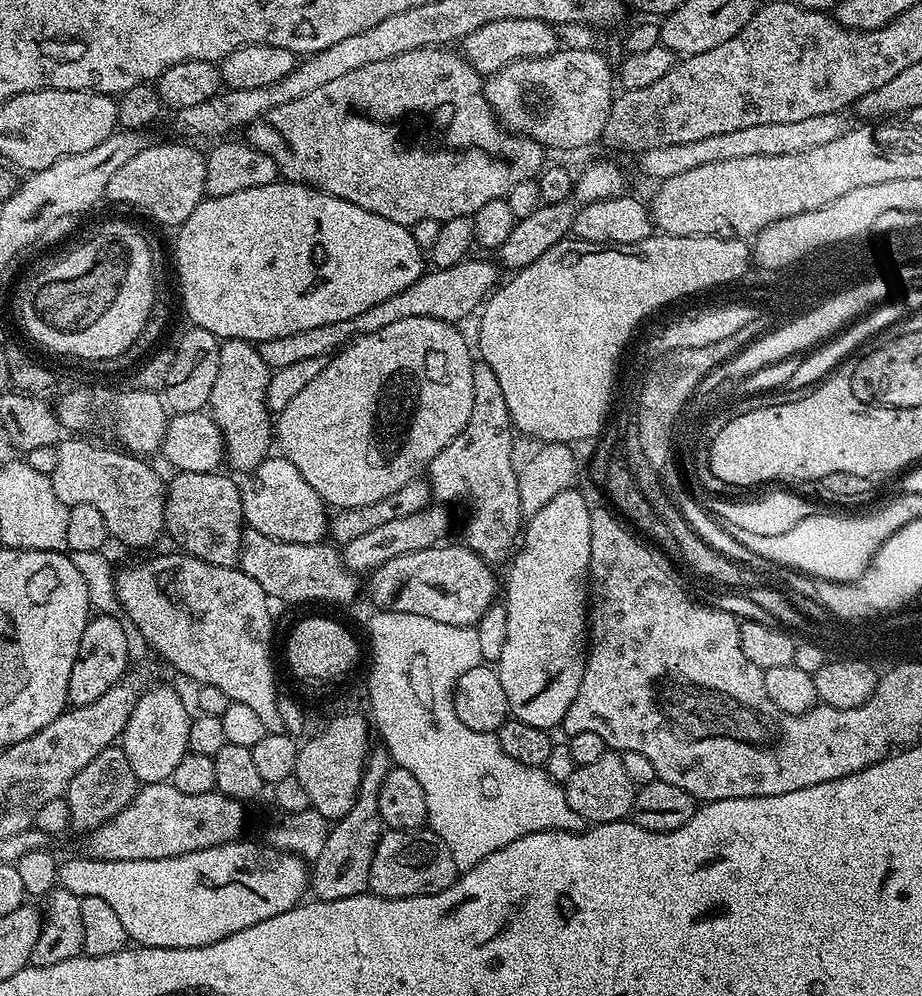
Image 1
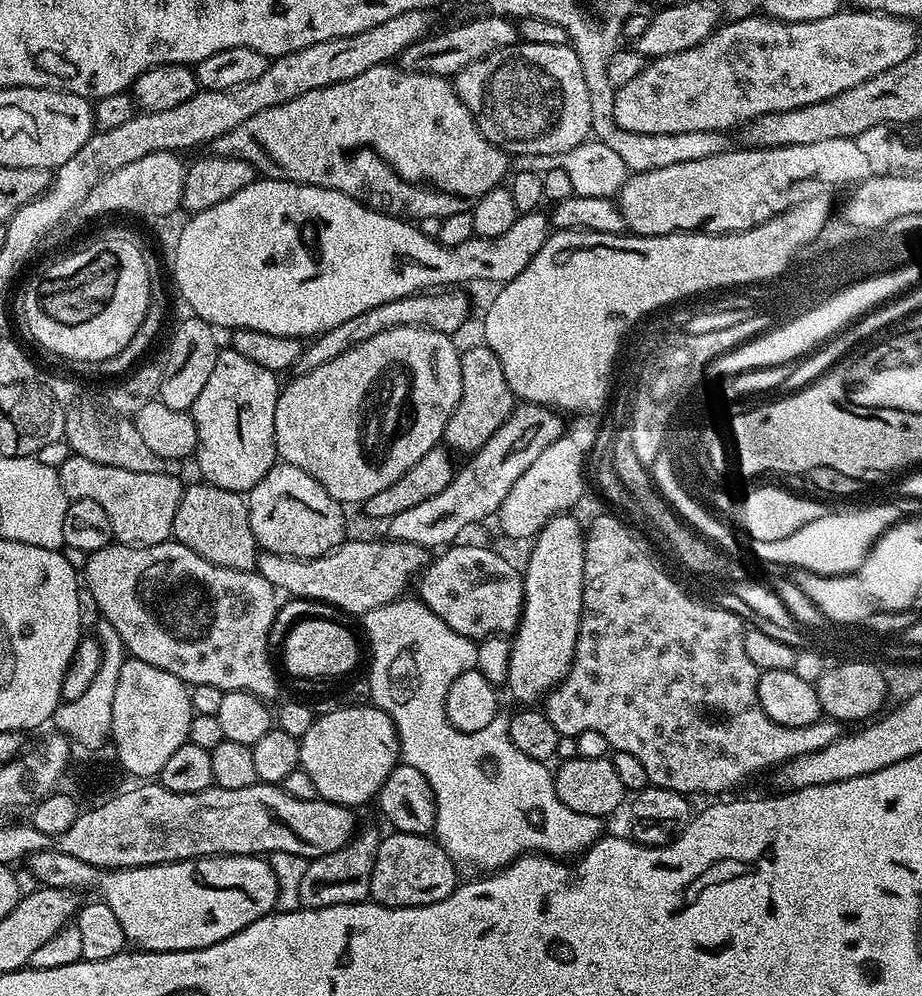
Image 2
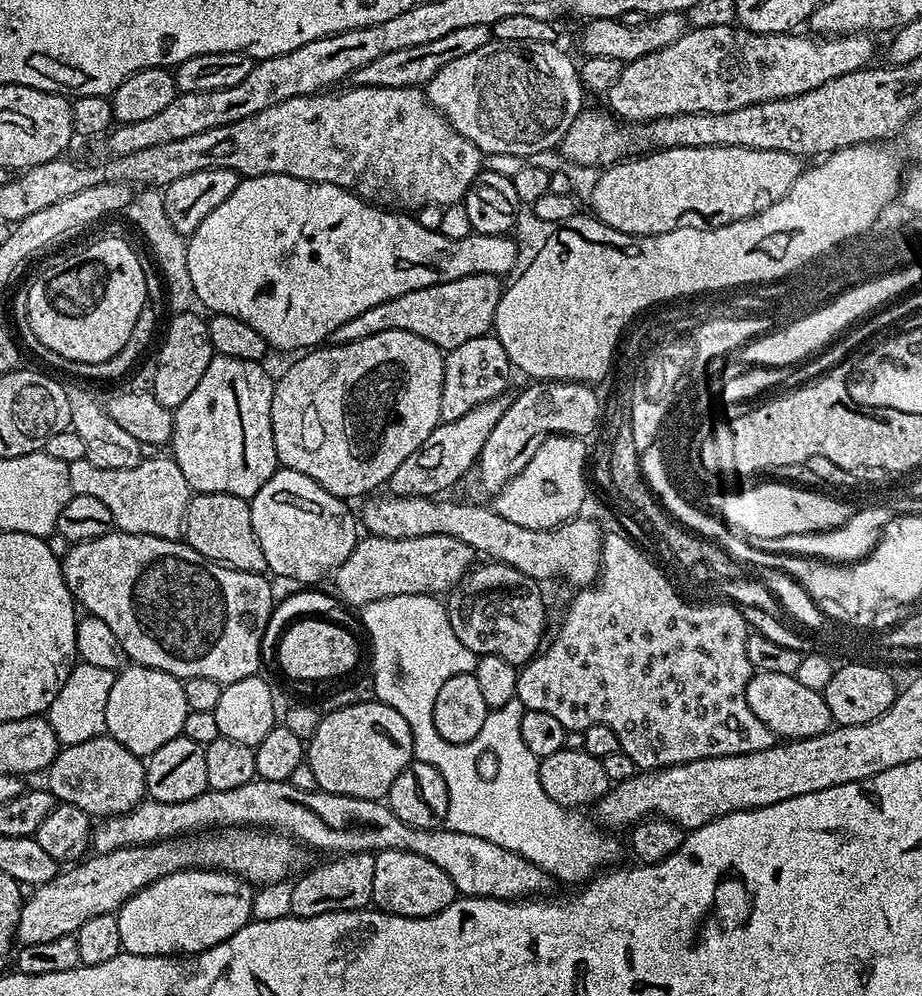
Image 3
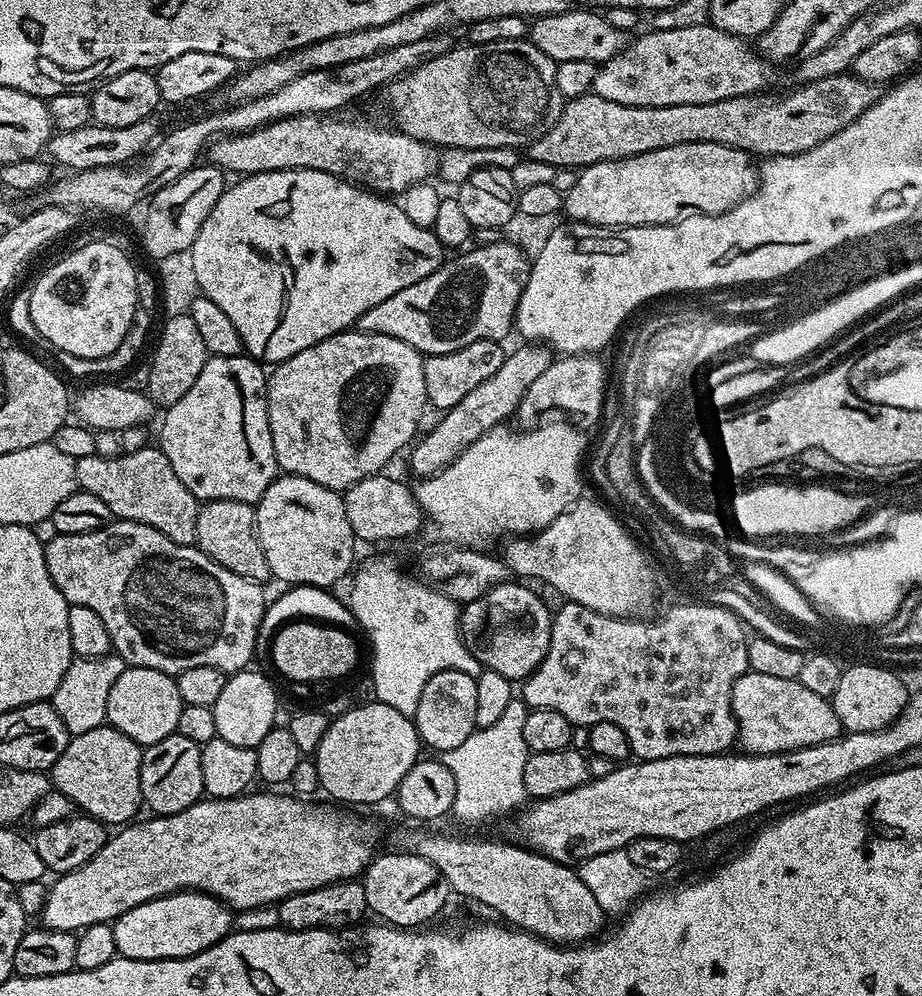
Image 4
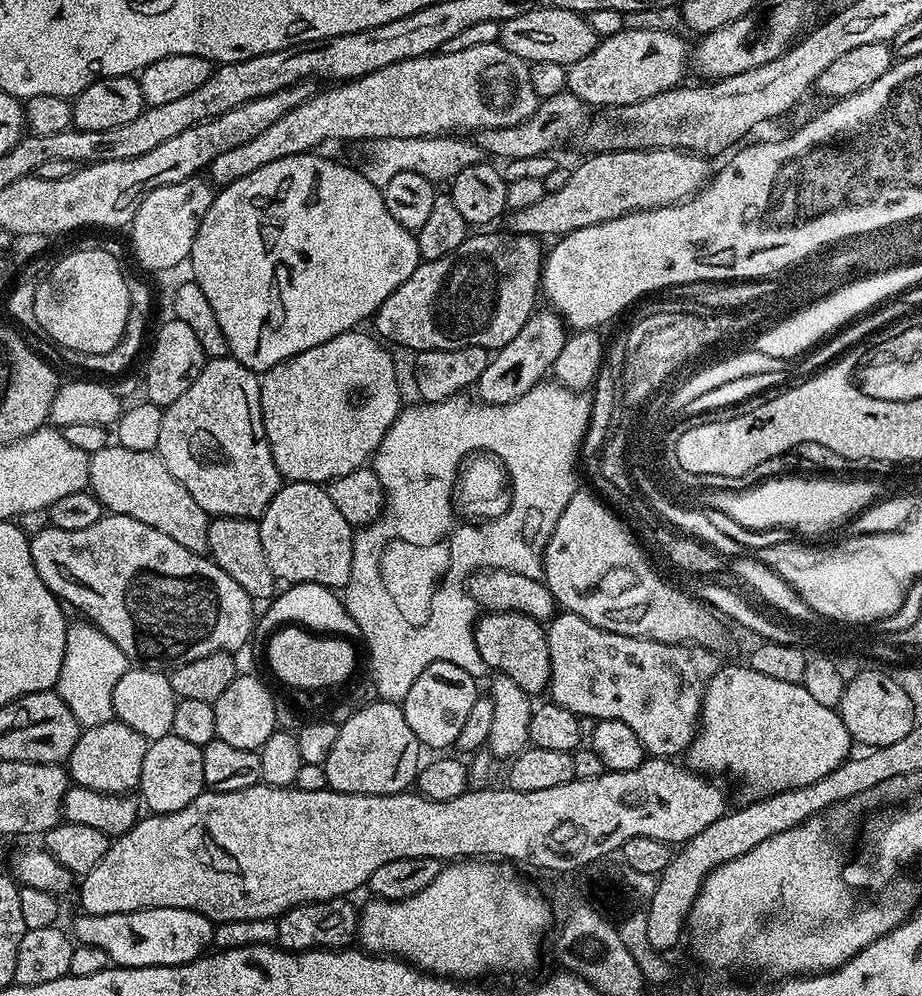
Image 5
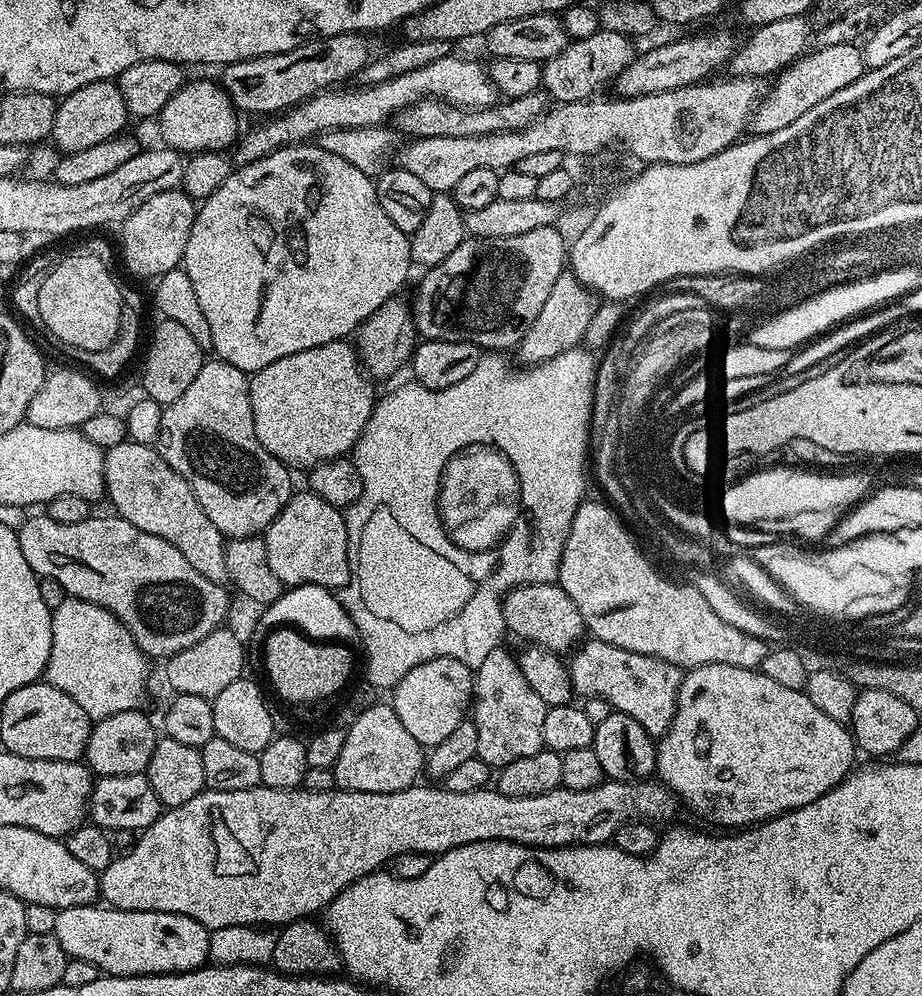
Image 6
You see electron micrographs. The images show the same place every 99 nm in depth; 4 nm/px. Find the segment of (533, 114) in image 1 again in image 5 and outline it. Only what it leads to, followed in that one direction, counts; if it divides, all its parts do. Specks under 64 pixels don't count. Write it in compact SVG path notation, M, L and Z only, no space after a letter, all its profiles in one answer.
M499 42L486 46L470 46L466 50L458 50L458 54L439 51L431 56L394 62L394 66L382 66L382 70L374 70L374 74L366 74L359 76L357 80L346 80L325 88L328 89L325 92L324 89L317 91L316 95L302 102L302 106L294 106L290 114L282 114L278 122L262 130L262 134L250 138L250 142L242 142L242 146L234 146L234 150L218 154L218 158L214 158L214 162L207 166L207 179L216 186L233 184L238 182L238 178L246 178L246 174L254 174L254 170L270 162L278 162L278 158L319 149L319 144L324 144L327 140L371 142L386 138L475 134L487 128L518 126L532 117L541 101L531 85L528 61L518 58L518 54L510 54L510 50L506 50Z

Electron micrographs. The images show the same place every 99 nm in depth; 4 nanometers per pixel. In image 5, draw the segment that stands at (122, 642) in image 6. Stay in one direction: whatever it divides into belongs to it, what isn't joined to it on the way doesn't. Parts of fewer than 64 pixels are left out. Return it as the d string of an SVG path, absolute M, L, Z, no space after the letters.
M91 622L73 623L66 634L66 650L62 658L62 670L58 674L58 682L54 691L70 706L70 714L80 723L81 729L101 726L113 719L112 703L114 702L114 686L118 686L118 678L126 674L130 667L130 658L102 630L98 630Z

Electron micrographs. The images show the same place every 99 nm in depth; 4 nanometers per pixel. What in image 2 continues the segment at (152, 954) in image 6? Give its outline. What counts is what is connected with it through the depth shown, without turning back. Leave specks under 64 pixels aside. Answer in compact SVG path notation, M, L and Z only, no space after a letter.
M263 855L202 856L198 860L178 860L175 864L117 868L101 876L104 876L100 880L103 903L114 910L128 941L146 952L189 952L191 948L214 946L269 915L276 908L280 889L272 865Z

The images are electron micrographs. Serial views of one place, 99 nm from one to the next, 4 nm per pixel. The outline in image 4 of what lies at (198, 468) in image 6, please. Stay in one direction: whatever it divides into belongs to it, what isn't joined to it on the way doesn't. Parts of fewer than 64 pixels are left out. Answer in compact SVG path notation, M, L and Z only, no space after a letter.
M247 354L239 356L209 355L207 362L202 366L202 374L198 374L194 386L190 386L190 390L186 390L186 394L182 394L182 398L178 398L178 402L163 409L162 416L164 416L164 421L160 424L158 447L161 452L166 454L166 458L170 458L170 466L174 466L174 474L178 474L178 478L182 478L182 486L186 486L186 490L190 490L190 494L194 494L197 501L233 500L254 506L262 498L262 494L266 494L272 481L276 479L278 469L274 454L274 442L270 438L270 422L268 421L268 376L265 365L261 361L254 360Z

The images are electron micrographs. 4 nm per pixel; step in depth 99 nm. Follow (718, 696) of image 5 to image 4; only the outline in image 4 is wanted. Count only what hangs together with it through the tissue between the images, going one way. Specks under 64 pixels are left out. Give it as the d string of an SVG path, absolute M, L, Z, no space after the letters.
M744 672L732 687L732 713L736 719L738 729L738 744L745 753L757 756L758 754L778 754L798 750L806 746L818 746L822 742L830 742L841 735L842 729L838 714L834 714L832 701L829 697L819 696L811 690L806 690L799 680L790 678L774 678L757 672Z

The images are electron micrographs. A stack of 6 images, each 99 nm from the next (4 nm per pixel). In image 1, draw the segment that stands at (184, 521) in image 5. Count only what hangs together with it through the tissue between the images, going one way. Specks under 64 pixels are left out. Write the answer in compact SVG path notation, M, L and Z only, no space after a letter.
M64 438L55 445L58 466L51 477L58 502L69 508L79 504L95 506L106 521L108 535L113 541L128 548L150 547L159 536L165 535L165 481L152 480L152 468L147 459L111 447L99 448L88 440L91 439Z

